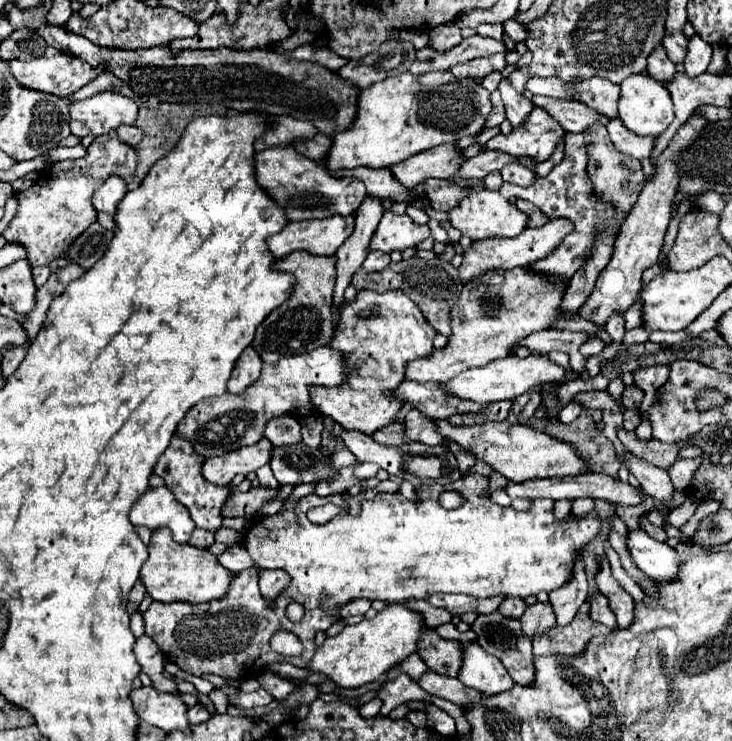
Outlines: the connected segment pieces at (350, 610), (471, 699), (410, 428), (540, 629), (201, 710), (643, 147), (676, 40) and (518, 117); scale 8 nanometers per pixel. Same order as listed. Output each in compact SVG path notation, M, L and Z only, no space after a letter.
M354 599L354 601L350 601L348 605L344 605L342 609L340 609L340 615L346 619L346 617L350 617L350 615L364 615L368 609L370 609L370 601L368 599Z
M426 671L420 679L416 679L416 683L424 691L428 691L428 693L432 693L436 697L448 699L448 701L452 701L452 703L456 703L460 707L466 707L468 703L476 703L476 701L480 701L484 697L476 689L470 689L470 687L462 685L458 679L442 677L442 675L434 673L434 671Z
M412 409L406 419L406 443L424 443L424 445L442 445L444 439L440 437L434 419L424 417L416 409Z
M534 603L526 607L520 621L522 621L522 633L526 633L526 637L530 639L536 635L544 635L550 627L556 625L554 609L550 609L550 603Z
M202 703L194 705L192 709L188 709L188 721L190 721L192 725L198 725L198 723L204 723L204 721L206 721L208 717L210 717L210 713L206 711L206 707L204 707Z
M612 119L608 125L606 125L608 133L610 133L610 141L614 143L614 147L620 151L620 153L626 153L626 155L632 155L636 159L646 159L650 157L650 151L654 147L654 137L640 137L640 135L634 135L630 133L620 119Z
M666 33L664 41L662 41L668 59L672 63L682 63L686 57L686 45L688 45L688 37L684 33Z
M502 79L500 85L498 85L498 91L502 93L502 103L504 103L504 109L506 109L506 117L508 121L512 123L512 127L518 127L524 117L532 111L532 103L528 99L524 99L512 85L508 79Z

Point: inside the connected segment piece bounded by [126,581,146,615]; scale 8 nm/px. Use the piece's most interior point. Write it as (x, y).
(137, 594)

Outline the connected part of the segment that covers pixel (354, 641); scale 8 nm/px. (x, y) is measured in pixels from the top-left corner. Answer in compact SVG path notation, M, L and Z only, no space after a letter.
M390 605L382 609L374 619L362 619L356 625L346 625L338 635L328 637L316 647L314 657L308 663L308 671L324 673L342 689L354 689L378 679L384 671L402 663L410 653L416 651L424 617L402 605Z

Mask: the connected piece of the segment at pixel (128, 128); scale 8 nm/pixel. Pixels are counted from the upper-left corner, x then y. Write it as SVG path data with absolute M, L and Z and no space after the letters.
M120 125L118 127L118 139L122 139L128 145L138 145L142 141L142 131L136 125Z

